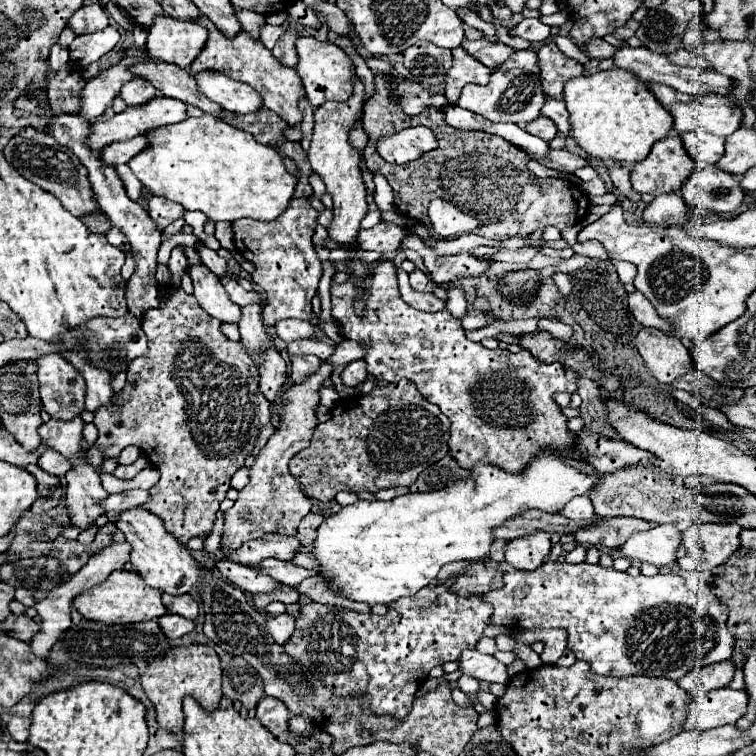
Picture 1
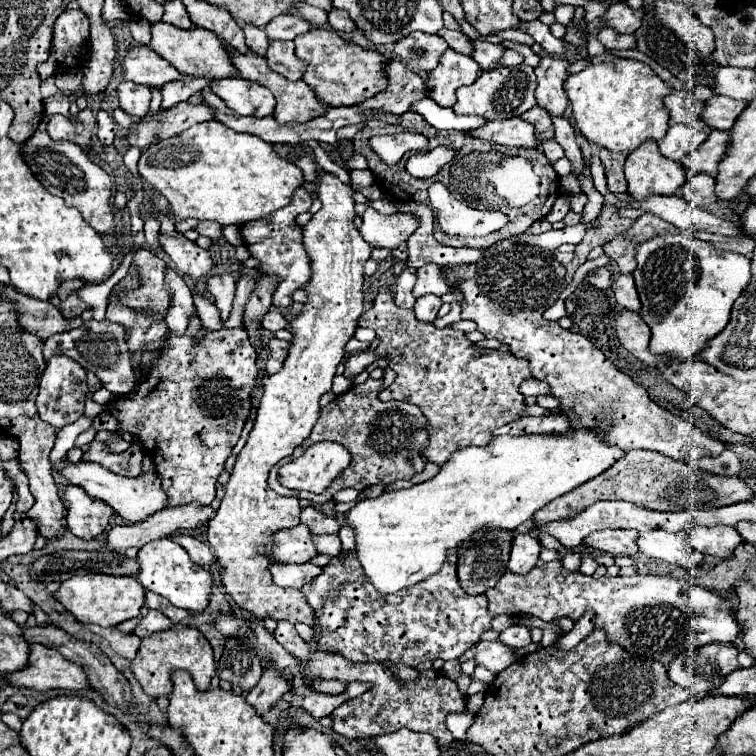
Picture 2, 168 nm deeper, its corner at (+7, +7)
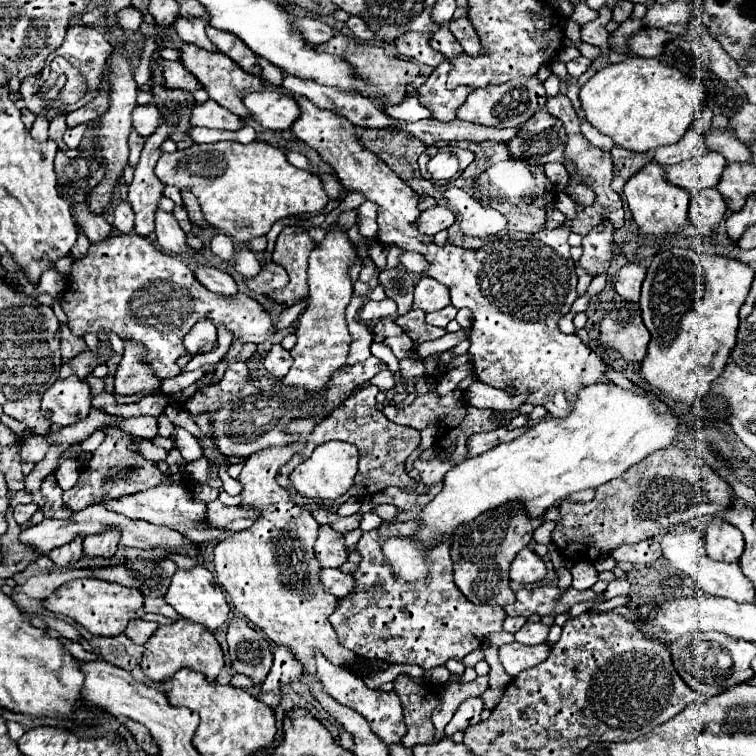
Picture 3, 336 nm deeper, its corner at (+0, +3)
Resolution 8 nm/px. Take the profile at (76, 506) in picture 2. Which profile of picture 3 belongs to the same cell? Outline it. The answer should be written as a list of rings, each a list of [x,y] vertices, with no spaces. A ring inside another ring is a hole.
[[[109,530],[109,532],[101,532],[101,534],[91,534],[83,540],[83,548],[85,548],[85,556],[89,558],[111,558],[115,556],[119,546],[119,532]]]

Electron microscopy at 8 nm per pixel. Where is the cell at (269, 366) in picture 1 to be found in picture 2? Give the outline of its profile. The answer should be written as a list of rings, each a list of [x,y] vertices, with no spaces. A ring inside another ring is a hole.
[[[260,276],[256,282],[256,290],[252,294],[252,300],[246,304],[246,312],[244,312],[244,326],[248,330],[250,342],[252,346],[262,352],[262,340],[260,340],[260,320],[264,318],[264,314],[270,310],[272,306],[272,288],[276,286],[276,278],[266,278]]]

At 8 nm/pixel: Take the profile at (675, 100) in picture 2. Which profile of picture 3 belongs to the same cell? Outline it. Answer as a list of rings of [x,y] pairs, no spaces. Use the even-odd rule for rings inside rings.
[[[713,128],[711,134],[705,136],[705,140],[707,140],[707,148],[723,154],[727,158],[727,162],[747,162],[747,160],[751,160],[751,150],[727,130],[715,130]]]

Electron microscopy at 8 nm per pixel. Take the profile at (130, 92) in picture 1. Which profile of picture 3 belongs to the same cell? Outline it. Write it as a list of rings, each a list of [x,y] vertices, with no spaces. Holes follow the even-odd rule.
[[[147,104],[147,106],[137,106],[133,110],[133,130],[139,136],[143,136],[143,138],[151,136],[159,124],[161,124],[161,116],[155,106]]]

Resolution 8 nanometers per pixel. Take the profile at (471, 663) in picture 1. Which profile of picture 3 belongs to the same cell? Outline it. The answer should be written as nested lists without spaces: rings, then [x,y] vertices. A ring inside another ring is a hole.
[[[511,642],[499,648],[499,658],[505,668],[505,672],[515,678],[521,670],[533,668],[539,662],[543,662],[551,652],[549,644],[539,644],[539,646],[525,646],[519,642]]]

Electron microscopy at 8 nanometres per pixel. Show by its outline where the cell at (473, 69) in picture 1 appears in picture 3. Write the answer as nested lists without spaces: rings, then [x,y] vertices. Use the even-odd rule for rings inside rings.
[[[445,60],[433,70],[427,82],[417,88],[419,102],[425,104],[425,108],[431,108],[431,118],[441,122],[451,122],[455,118],[457,108],[467,100],[467,94],[473,90],[469,86],[447,90],[445,82],[447,82],[449,70],[451,70],[451,62]]]

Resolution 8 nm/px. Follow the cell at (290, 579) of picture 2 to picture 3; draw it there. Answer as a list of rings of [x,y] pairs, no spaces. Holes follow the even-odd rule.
[[[323,568],[321,582],[325,590],[335,594],[337,598],[345,598],[355,592],[355,578],[353,574],[343,574],[339,568]]]

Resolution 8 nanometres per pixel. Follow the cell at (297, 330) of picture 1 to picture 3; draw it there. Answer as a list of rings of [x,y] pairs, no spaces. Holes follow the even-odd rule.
[[[119,234],[119,236],[107,238],[107,240],[101,242],[101,244],[91,244],[87,256],[73,262],[71,274],[69,274],[69,288],[63,292],[63,296],[61,296],[59,302],[61,302],[61,308],[65,310],[65,314],[67,314],[67,318],[69,318],[69,330],[71,330],[75,336],[85,336],[87,332],[95,332],[95,334],[97,334],[97,332],[105,332],[105,334],[115,332],[115,334],[117,334],[119,338],[123,338],[123,340],[129,338],[129,340],[135,340],[135,342],[143,344],[143,346],[147,348],[147,356],[143,358],[143,362],[149,364],[149,366],[153,368],[155,376],[161,378],[161,380],[173,378],[173,376],[181,374],[181,370],[179,370],[179,366],[177,366],[177,358],[181,358],[181,356],[187,354],[187,348],[183,348],[183,336],[197,324],[197,320],[209,318],[215,326],[225,326],[225,328],[233,334],[233,340],[241,340],[241,342],[265,342],[265,340],[269,340],[269,338],[273,336],[273,332],[271,332],[273,322],[271,322],[269,314],[267,314],[265,310],[261,310],[261,306],[259,306],[257,300],[249,298],[247,294],[241,294],[241,292],[237,292],[235,296],[223,296],[223,294],[213,294],[213,292],[209,292],[209,290],[193,276],[191,268],[189,268],[185,262],[181,262],[179,258],[175,258],[175,256],[171,256],[171,254],[161,252],[159,248],[155,248],[155,246],[149,242],[149,238],[143,238],[143,236],[137,236],[137,234]]]

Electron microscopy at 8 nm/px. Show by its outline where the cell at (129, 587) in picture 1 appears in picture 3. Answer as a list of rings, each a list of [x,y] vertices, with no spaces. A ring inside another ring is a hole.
[[[81,578],[59,586],[51,596],[43,600],[43,608],[53,614],[73,618],[95,636],[119,636],[127,628],[127,622],[137,618],[141,612],[143,596],[137,588],[125,588],[121,584],[111,584],[99,578]]]

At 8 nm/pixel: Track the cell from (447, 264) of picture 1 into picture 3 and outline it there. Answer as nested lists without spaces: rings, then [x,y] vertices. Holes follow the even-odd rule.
[[[421,278],[421,282],[415,286],[415,302],[413,308],[427,312],[435,312],[441,310],[445,306],[449,306],[449,292],[443,284],[439,284],[433,278]]]

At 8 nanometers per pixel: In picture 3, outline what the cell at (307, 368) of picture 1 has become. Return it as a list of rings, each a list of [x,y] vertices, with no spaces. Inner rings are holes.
[[[275,344],[275,346],[269,350],[269,354],[265,356],[263,366],[265,366],[265,370],[271,372],[275,378],[283,378],[283,376],[289,372],[289,368],[291,368],[291,356],[289,356],[289,352],[287,352],[283,346]]]

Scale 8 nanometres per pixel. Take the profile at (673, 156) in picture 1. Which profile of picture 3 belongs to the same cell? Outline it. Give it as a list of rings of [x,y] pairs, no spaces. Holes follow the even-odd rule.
[[[649,162],[641,172],[637,172],[623,190],[627,204],[633,212],[633,218],[639,226],[639,232],[649,238],[669,238],[677,236],[683,226],[687,226],[687,208],[689,208],[689,192],[669,184],[663,178],[663,168],[657,162]]]

